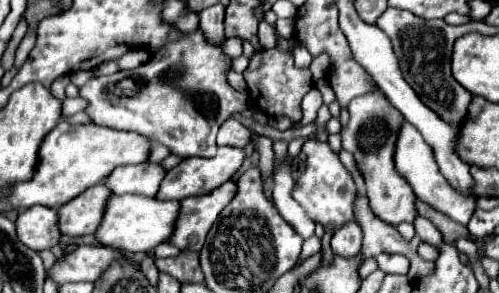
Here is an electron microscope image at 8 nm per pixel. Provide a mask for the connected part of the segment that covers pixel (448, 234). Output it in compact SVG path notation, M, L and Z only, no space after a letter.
M417 199L417 211L419 211L421 217L427 217L427 219L431 219L431 223L435 223L435 227L441 231L445 243L453 243L453 241L459 239L459 237L469 239L469 231L467 231L465 225L449 219L447 215L435 211L433 207L427 207L427 205L425 205L423 201L419 201L419 199Z

